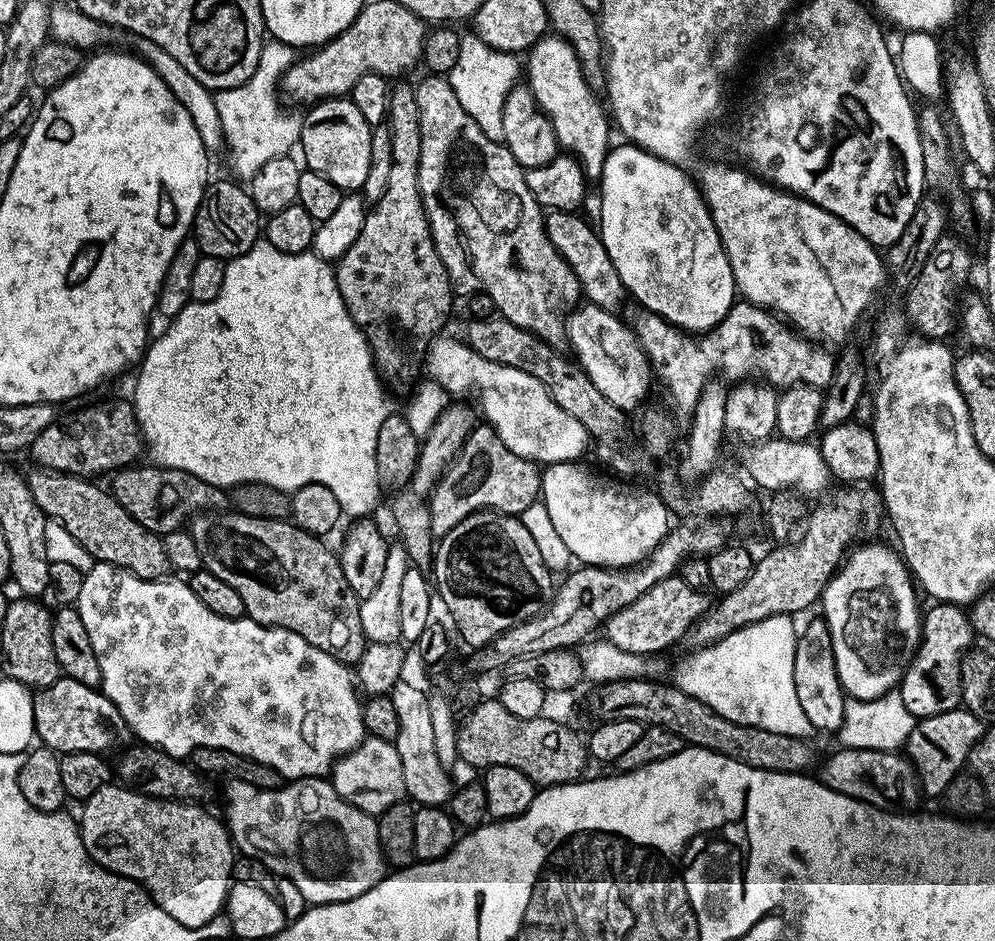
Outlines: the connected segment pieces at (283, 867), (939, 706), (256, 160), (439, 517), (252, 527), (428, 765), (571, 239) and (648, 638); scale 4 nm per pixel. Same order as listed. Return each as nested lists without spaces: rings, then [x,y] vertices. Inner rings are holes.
[[[229,779],[227,784],[228,789],[224,792],[228,799],[226,827],[233,845],[243,855],[260,859],[277,877],[290,878],[290,882],[302,890],[302,898],[306,898],[309,905],[337,904],[358,898],[384,879],[386,861],[380,848],[376,820],[350,806],[350,802],[346,802],[332,789],[327,779],[294,780],[278,788],[259,788],[250,786],[250,782],[233,779]]]
[[[936,602],[931,606],[929,612],[927,609],[923,613],[920,643],[907,661],[898,685],[902,706],[917,718],[946,714],[946,710],[961,707],[960,664],[974,641],[969,613],[961,605]]]
[[[269,39],[250,78],[242,82],[242,86],[222,88],[215,93],[218,118],[222,118],[224,134],[230,148],[232,144],[232,160],[236,163],[237,172],[235,175],[241,181],[251,181],[252,176],[258,174],[262,166],[266,166],[266,162],[289,155],[299,145],[301,117],[286,112],[280,106],[280,79],[292,63],[294,50],[290,45],[283,44],[280,40]]]
[[[481,423],[465,438],[460,453],[430,493],[433,525],[441,533],[449,532],[466,517],[485,510],[520,516],[535,500],[537,503],[542,492],[541,475],[541,469],[533,461],[518,458],[518,454],[506,450],[496,431],[488,423]]]
[[[235,510],[197,515],[191,521],[190,535],[206,571],[218,574],[222,582],[238,590],[247,619],[265,624],[268,628],[290,630],[298,634],[298,638],[306,638],[310,646],[330,654],[342,664],[359,664],[366,647],[360,617],[361,597],[350,590],[350,582],[346,582],[346,574],[342,574],[339,555],[333,549],[331,552],[321,537],[311,536],[287,519],[263,520],[260,517],[244,516]]]
[[[407,680],[396,684],[390,695],[398,717],[398,738],[394,743],[402,763],[405,795],[422,806],[439,807],[445,805],[453,795],[454,784],[451,784],[449,778],[451,775],[442,766],[438,754],[435,753],[429,695],[408,683]]]
[[[579,211],[553,212],[544,217],[544,236],[548,237],[557,248],[559,254],[576,274],[582,288],[583,297],[591,304],[597,305],[607,312],[616,312],[619,305],[626,300],[624,283],[618,277],[614,262],[606,253],[606,248],[598,236],[594,236],[594,228],[580,217]]]
[[[674,575],[650,586],[638,602],[630,602],[626,610],[618,610],[611,616],[606,625],[606,638],[618,650],[626,650],[630,654],[638,654],[645,658],[651,657],[651,652],[664,652],[683,641],[696,621],[704,617],[710,607],[709,597],[705,593],[686,586],[681,576]]]

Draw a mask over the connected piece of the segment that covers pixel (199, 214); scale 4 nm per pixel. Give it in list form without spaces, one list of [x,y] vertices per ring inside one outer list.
[[[213,179],[209,183],[196,211],[194,225],[194,238],[201,253],[225,262],[249,252],[262,236],[262,214],[254,206],[251,191],[243,183],[232,180]]]

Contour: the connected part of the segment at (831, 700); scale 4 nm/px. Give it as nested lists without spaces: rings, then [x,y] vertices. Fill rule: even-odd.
[[[823,618],[810,621],[796,637],[794,694],[798,694],[798,703],[802,706],[802,714],[806,714],[809,729],[839,733],[844,721],[846,693],[836,673],[832,657],[832,639],[828,633],[828,624]]]

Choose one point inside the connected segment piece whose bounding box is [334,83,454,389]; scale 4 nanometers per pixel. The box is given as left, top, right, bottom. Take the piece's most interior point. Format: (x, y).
(392, 271)

